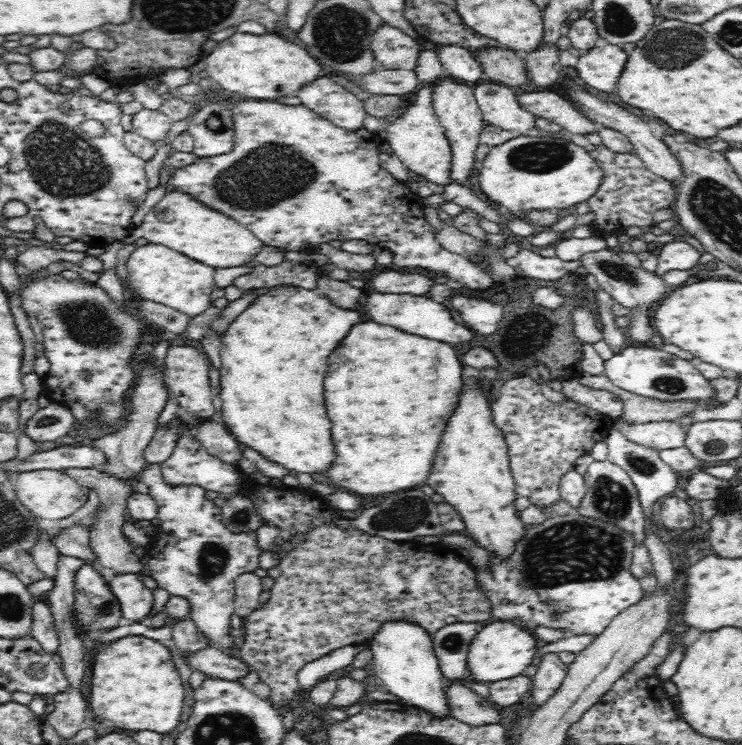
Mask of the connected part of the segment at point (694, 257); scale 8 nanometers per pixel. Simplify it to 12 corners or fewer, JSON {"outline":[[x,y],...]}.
{"outline":[[684,241],[657,251],[658,276],[670,270],[694,271],[700,252]]}

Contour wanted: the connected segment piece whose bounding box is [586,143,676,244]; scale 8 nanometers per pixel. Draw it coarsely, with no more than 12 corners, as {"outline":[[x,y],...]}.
{"outline":[[602,143],[606,172],[586,202],[593,237],[612,244],[674,207],[675,182]]}

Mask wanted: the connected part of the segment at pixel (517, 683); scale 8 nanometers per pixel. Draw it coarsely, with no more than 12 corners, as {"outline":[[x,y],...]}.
{"outline":[[520,674],[489,684],[499,708],[526,700],[531,678]]}

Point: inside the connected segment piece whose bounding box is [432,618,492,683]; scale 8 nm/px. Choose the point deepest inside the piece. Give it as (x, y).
(452, 644)

